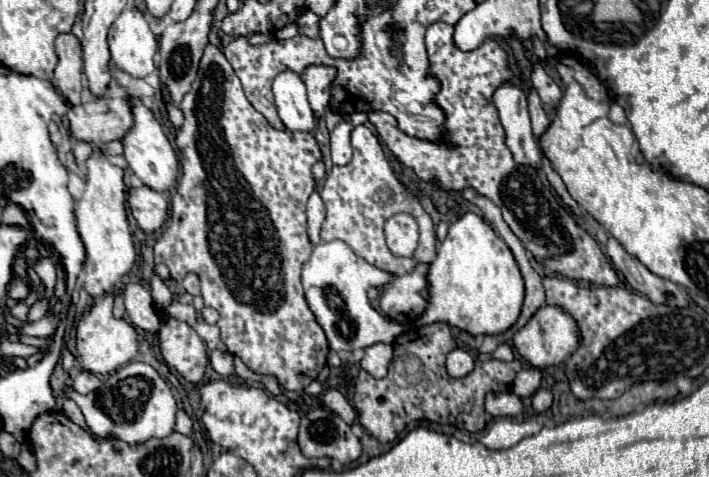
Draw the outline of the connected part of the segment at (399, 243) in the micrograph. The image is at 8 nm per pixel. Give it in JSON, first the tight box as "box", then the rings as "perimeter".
{"box":[386,213,418,257],"perimeter":[[[398,213],[392,219],[388,219],[386,237],[388,249],[392,253],[402,253],[402,257],[410,257],[418,247],[418,227],[412,215]]]}

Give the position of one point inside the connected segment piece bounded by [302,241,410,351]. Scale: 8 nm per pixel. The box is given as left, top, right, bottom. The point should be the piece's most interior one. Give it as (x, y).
(335, 281)

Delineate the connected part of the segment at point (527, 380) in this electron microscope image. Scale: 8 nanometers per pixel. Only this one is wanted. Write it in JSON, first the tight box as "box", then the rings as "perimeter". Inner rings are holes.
{"box":[512,367,542,397],"perimeter":[[[536,367],[522,369],[522,371],[516,375],[514,383],[512,383],[512,391],[514,391],[518,397],[532,397],[532,393],[534,393],[534,391],[538,389],[538,385],[540,385],[540,377],[542,377],[542,373],[540,373],[540,369],[536,369]]]}

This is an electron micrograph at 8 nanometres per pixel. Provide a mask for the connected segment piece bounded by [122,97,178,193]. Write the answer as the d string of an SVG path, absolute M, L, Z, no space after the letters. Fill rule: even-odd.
M130 97L130 103L132 103L132 113L134 113L134 125L122 139L124 157L130 165L130 169L142 179L142 183L146 187L152 187L154 191L160 191L160 193L168 193L174 189L176 179L178 179L178 157L176 157L170 141L166 139L160 123L154 119L154 115L138 99Z

